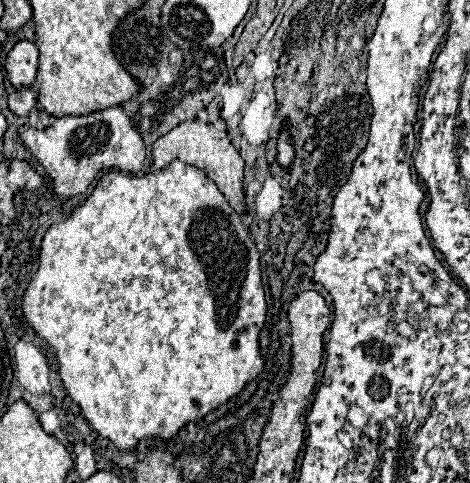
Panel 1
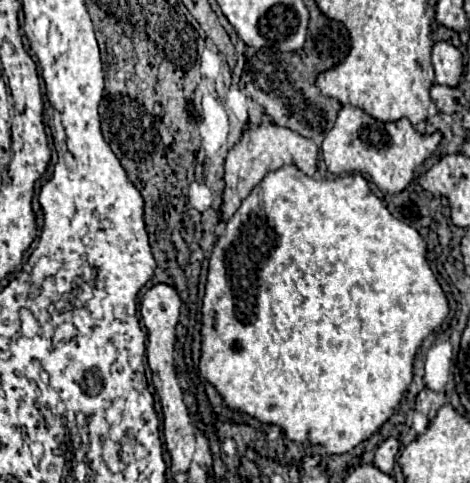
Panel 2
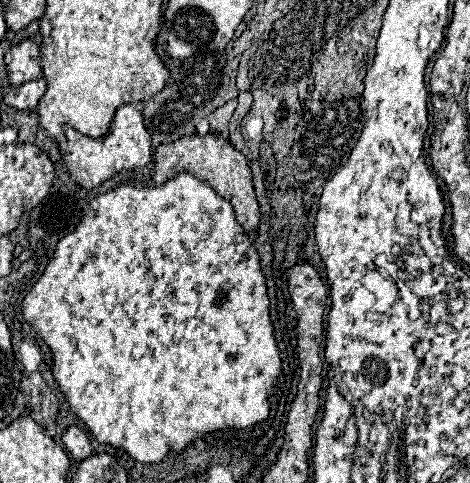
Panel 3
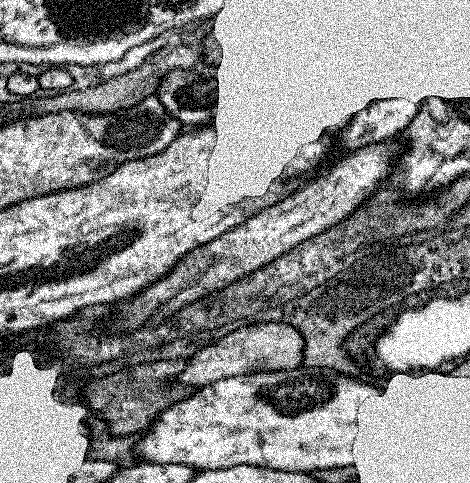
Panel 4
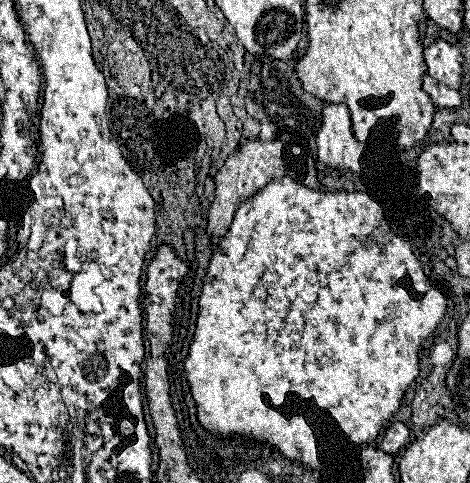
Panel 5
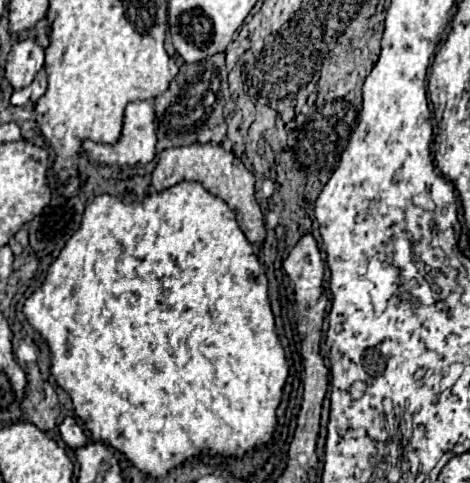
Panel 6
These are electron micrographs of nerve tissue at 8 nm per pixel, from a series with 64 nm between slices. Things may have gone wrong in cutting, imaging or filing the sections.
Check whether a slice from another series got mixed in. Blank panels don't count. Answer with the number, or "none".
4

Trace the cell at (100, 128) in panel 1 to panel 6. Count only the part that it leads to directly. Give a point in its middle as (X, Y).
(135, 146)

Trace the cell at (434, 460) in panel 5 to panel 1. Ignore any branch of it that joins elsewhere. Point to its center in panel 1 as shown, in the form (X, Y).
(25, 469)

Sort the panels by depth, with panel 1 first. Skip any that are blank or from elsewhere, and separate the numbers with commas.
1, 2, 3, 5, 6

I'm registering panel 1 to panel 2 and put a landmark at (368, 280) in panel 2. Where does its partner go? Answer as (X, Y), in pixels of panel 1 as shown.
(101, 280)

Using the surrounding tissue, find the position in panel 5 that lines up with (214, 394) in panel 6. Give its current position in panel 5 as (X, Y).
(255, 394)

